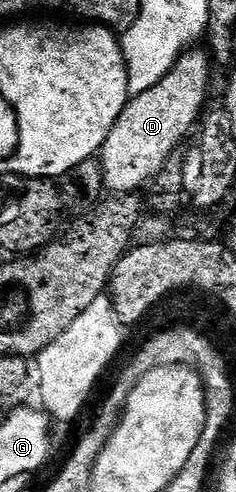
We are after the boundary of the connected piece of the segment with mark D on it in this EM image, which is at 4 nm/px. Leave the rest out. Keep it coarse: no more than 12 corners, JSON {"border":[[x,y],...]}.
{"border":[[208,51],[136,93],[99,153],[106,189],[148,185],[202,119]]}

